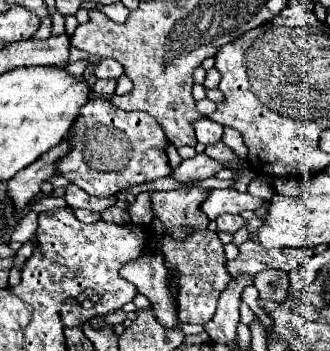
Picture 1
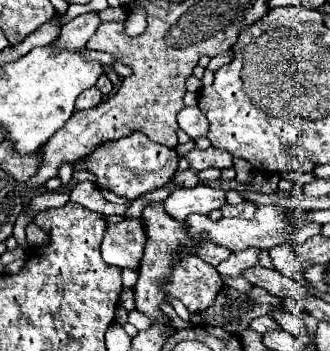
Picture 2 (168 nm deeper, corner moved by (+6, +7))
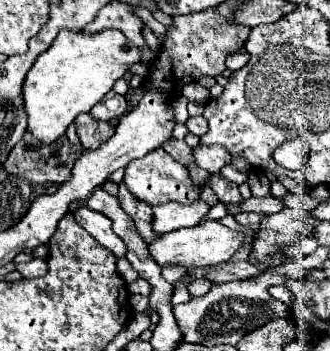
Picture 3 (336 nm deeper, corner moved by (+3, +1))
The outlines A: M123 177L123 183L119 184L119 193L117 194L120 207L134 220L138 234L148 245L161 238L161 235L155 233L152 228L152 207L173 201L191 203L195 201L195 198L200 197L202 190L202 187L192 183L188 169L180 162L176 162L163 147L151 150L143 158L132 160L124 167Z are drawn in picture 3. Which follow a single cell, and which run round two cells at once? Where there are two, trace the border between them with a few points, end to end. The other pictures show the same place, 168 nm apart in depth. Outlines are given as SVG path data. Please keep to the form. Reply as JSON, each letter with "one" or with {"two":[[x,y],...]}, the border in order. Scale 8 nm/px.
{"A":{"two":[[123,182],[125,187],[137,199],[151,207]]}}

